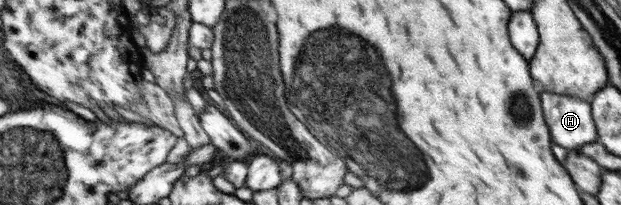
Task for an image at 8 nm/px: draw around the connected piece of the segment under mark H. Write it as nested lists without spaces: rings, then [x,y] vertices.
[[[541,89],[541,110],[555,144],[563,148],[579,148],[597,140],[589,100]]]

